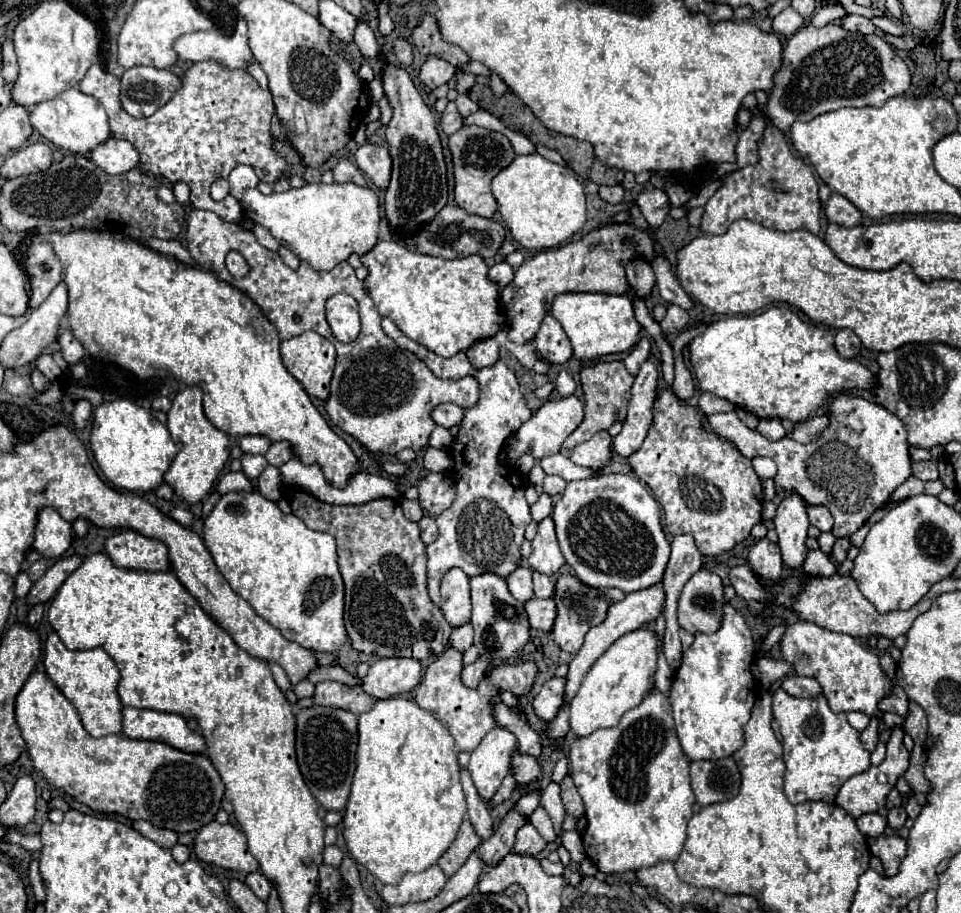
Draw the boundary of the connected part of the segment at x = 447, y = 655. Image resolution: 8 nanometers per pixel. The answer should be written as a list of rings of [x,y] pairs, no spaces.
[[[449,646],[425,668],[425,674],[415,690],[415,702],[425,710],[435,712],[437,718],[449,726],[451,736],[455,738],[455,752],[473,752],[477,744],[485,738],[485,734],[493,730],[493,726],[497,726],[495,704],[501,702],[501,690],[509,690],[517,698],[527,696],[535,684],[539,668],[531,658],[519,660],[519,664],[499,664],[489,670],[489,674],[479,682],[477,688],[465,686],[461,682],[461,672],[463,652]]]

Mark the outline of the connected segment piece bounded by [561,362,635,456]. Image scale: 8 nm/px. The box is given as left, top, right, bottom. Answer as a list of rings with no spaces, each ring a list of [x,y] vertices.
[[[607,362],[607,364],[595,364],[581,370],[581,388],[585,392],[585,418],[579,424],[579,428],[569,436],[569,442],[563,442],[561,454],[569,456],[571,450],[589,440],[593,434],[601,430],[609,430],[613,422],[625,420],[625,410],[631,398],[631,386],[635,382],[635,374],[631,374],[623,362]]]

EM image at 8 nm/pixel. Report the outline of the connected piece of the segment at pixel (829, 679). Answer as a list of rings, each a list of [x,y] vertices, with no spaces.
[[[795,622],[789,624],[783,634],[781,654],[795,666],[799,676],[811,676],[821,684],[823,696],[833,712],[857,710],[875,718],[883,716],[883,712],[877,710],[877,702],[893,690],[893,680],[881,670],[879,656],[867,646],[861,646],[853,636],[825,630],[813,622]]]

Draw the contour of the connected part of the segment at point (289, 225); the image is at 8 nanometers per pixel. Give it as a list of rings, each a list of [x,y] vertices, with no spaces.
[[[305,184],[283,194],[263,196],[257,188],[243,194],[245,214],[249,220],[265,226],[281,244],[291,248],[299,260],[309,262],[315,270],[333,270],[351,254],[367,254],[377,244],[379,234],[379,198],[367,186],[347,184]]]

